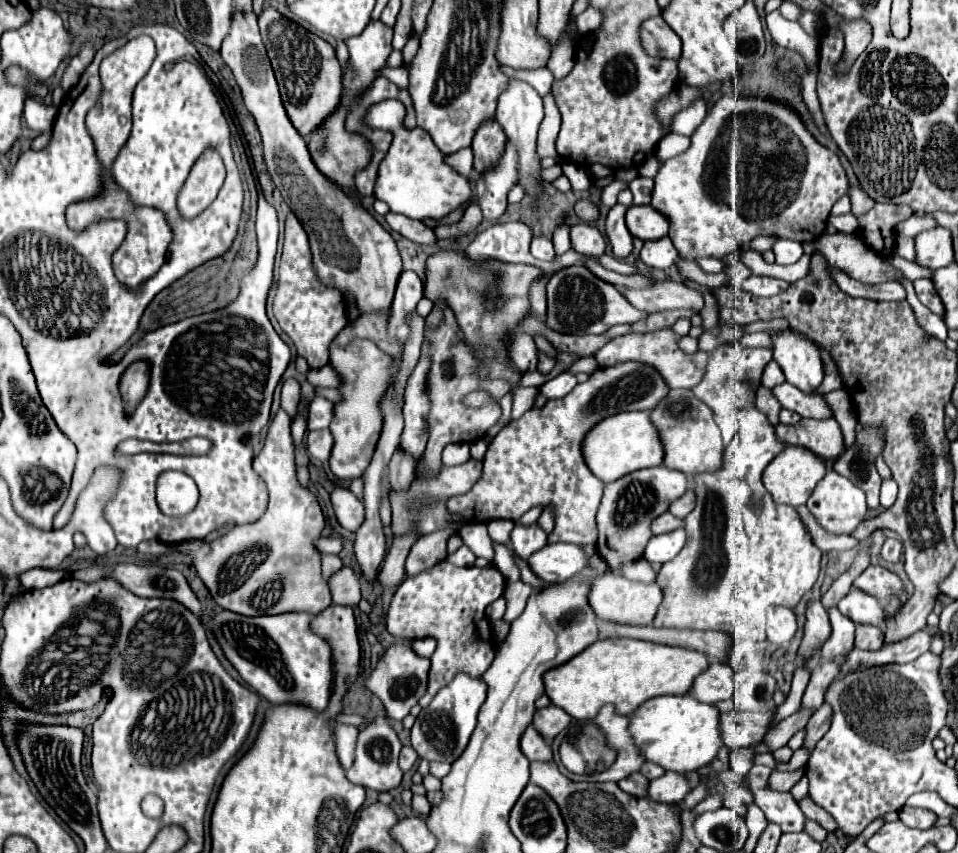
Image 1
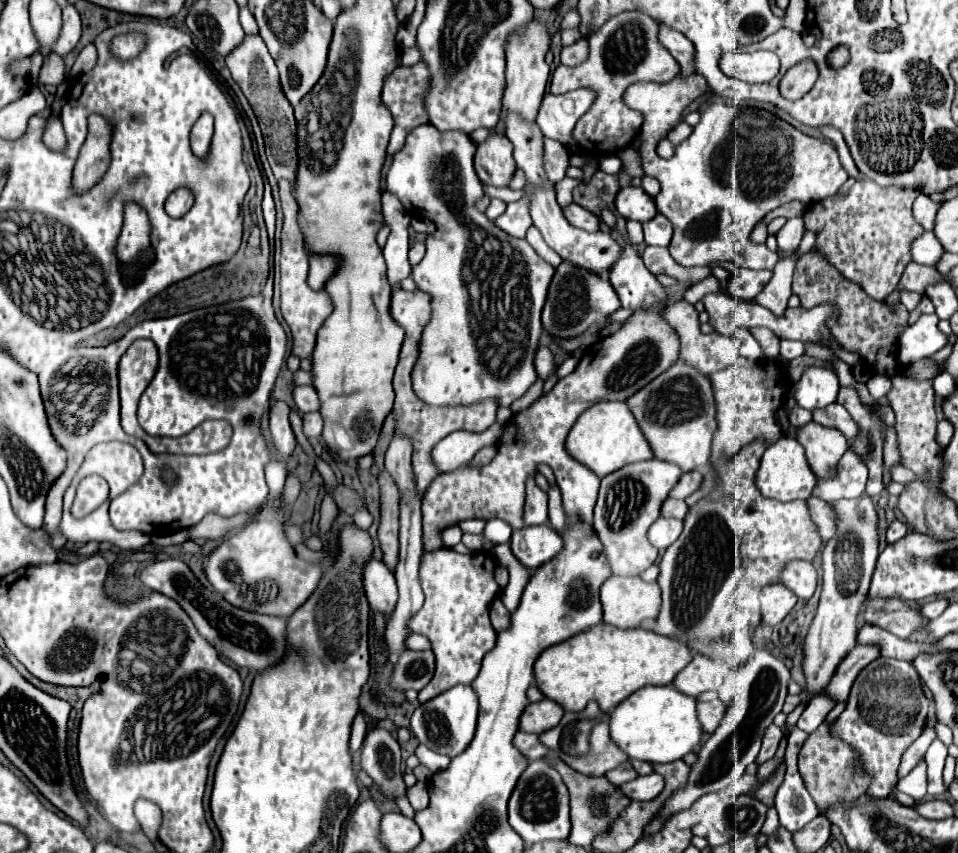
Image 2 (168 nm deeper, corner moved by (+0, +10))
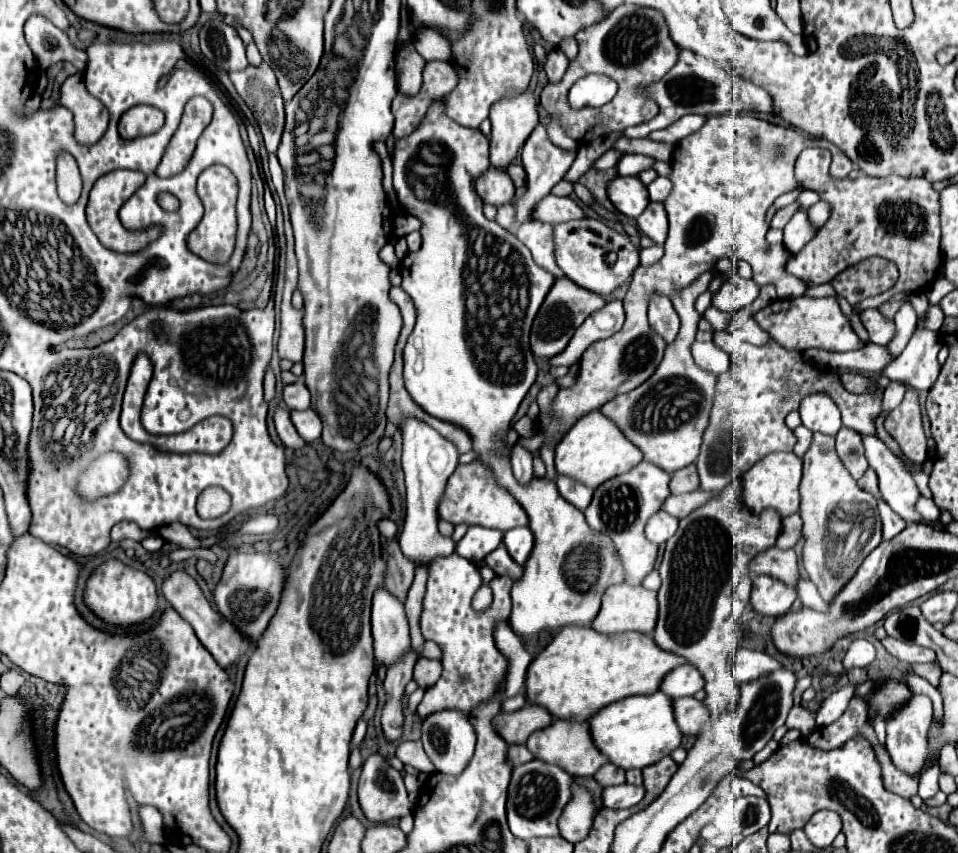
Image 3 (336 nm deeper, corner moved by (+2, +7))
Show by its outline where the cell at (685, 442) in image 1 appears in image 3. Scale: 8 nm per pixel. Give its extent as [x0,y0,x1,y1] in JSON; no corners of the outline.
[599,271,717,473]

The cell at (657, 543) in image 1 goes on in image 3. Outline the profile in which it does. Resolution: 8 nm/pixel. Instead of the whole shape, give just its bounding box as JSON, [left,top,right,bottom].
[645,511,679,545]

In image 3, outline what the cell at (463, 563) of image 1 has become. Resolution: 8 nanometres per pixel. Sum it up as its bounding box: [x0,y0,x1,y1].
[457,527,503,561]

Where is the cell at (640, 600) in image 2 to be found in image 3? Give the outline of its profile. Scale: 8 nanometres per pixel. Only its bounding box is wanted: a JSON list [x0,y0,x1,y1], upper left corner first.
[591,583,657,635]

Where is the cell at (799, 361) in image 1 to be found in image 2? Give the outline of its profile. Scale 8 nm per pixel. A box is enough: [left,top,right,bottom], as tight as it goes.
[791,366,839,412]

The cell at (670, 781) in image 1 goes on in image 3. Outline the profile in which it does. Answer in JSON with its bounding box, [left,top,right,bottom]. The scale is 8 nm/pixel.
[603,783,645,809]

